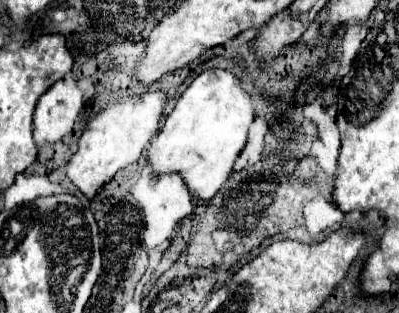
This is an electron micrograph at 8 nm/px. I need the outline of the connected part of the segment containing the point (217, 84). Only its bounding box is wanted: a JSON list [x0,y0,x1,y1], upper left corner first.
[148,70,254,200]

